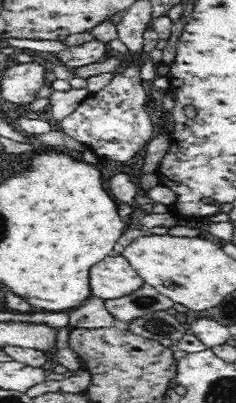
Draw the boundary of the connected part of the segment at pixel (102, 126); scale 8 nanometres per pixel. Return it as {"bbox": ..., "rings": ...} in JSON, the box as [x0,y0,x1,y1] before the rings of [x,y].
{"bbox":[61,52,154,162],"rings":[[[141,52],[138,64],[126,68],[124,72],[114,75],[109,85],[98,92],[90,94],[76,108],[72,115],[61,121],[62,130],[81,142],[86,148],[95,153],[101,161],[128,162],[132,160],[154,136],[154,124],[144,110],[146,92],[142,87],[140,68],[150,54]]]}

